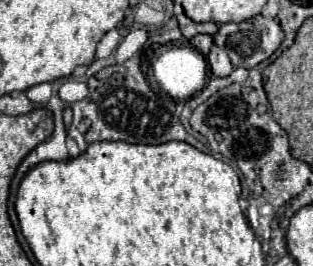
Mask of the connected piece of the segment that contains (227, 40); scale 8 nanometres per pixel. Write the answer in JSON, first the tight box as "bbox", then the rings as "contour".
{"bbox":[213,16,283,68],"contour":[[[255,16],[241,24],[221,24],[213,40],[229,54],[233,66],[253,68],[279,48],[283,30],[275,18]]]}

